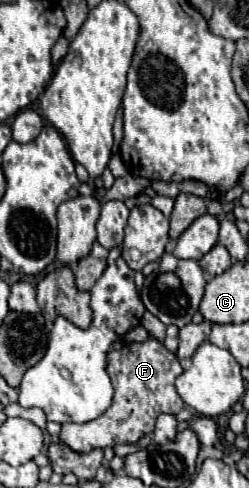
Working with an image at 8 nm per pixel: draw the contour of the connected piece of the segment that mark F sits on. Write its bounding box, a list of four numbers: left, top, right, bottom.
[59,338,185,454]

